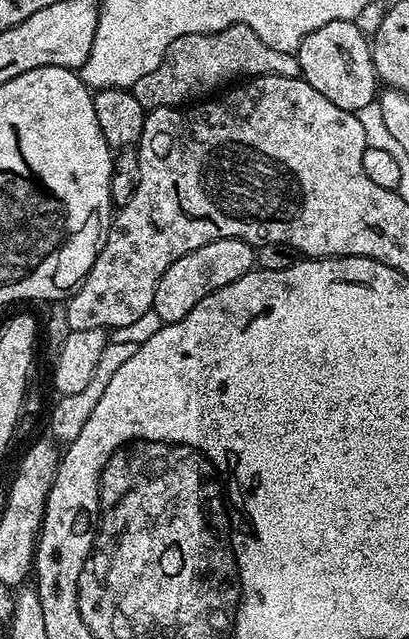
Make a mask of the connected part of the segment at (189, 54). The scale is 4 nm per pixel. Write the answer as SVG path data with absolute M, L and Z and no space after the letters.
M235 23L233 27L210 35L194 33L178 37L166 49L162 65L158 65L154 73L146 73L146 77L142 77L142 81L135 83L130 90L138 99L139 105L145 109L179 107L185 101L200 101L211 96L215 92L212 90L219 83L231 84L241 77L258 75L281 75L298 79L301 78L300 62L293 53L270 49L270 45L266 45L266 41L262 41L262 37L254 33L254 29L250 29L244 23Z

